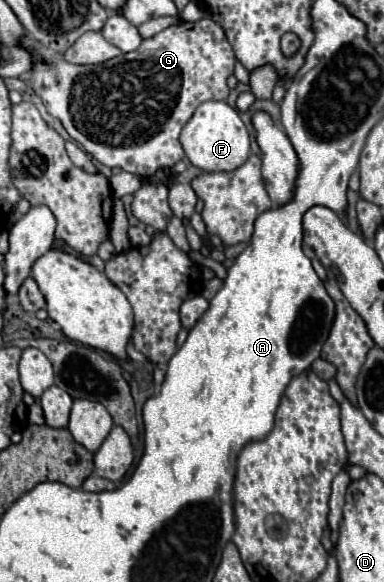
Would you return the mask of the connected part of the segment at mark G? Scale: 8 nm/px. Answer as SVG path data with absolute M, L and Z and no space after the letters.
M209 16L197 22L179 22L173 28L165 28L157 36L143 40L139 50L121 54L105 64L95 66L69 64L59 56L47 58L39 52L37 42L29 34L25 34L19 44L33 54L29 80L35 94L43 100L47 112L59 118L67 134L103 166L121 168L123 172L135 174L141 180L149 180L159 168L173 168L179 160L183 160L185 152L179 142L181 128L189 122L201 102L227 98L227 76L233 74L235 66L235 52L225 38L223 28Z

